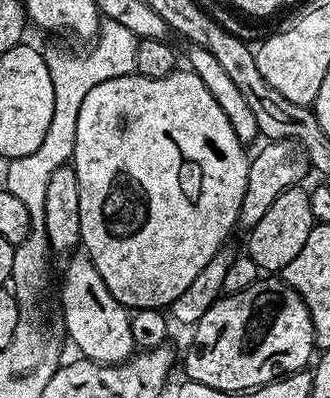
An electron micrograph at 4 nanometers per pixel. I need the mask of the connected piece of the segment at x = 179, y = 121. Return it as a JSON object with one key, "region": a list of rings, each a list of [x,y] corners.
{"region":[[[177,70],[166,74],[162,78],[146,78],[145,76],[123,76],[110,78],[110,82],[102,82],[102,86],[94,86],[90,94],[82,102],[82,110],[78,110],[78,130],[76,131],[76,145],[72,151],[71,163],[78,178],[78,214],[80,215],[80,244],[83,251],[94,262],[98,274],[102,274],[102,282],[114,294],[114,298],[125,308],[167,309],[202,274],[206,262],[214,258],[216,252],[225,247],[224,239],[237,227],[242,206],[242,194],[246,194],[246,178],[248,177],[248,162],[250,159],[245,145],[234,134],[234,126],[222,114],[222,106],[214,102],[214,94],[206,90],[206,82],[198,78],[190,70]]]}

